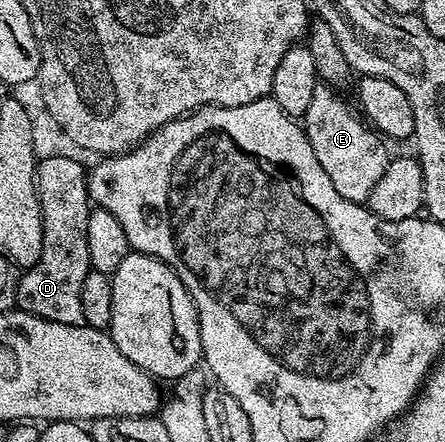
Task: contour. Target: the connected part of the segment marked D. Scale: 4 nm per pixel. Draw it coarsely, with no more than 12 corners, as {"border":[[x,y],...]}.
{"border":[[37,161],[43,250],[17,308],[82,326],[87,168]]}

